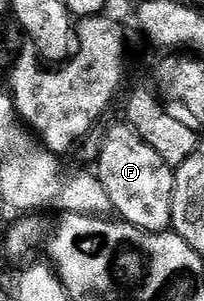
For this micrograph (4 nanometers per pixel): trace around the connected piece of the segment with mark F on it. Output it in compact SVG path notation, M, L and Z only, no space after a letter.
M126 122L115 124L107 132L107 137L102 137L97 157L97 175L99 181L109 190L109 202L114 215L126 224L137 226L146 232L166 232L171 226L171 203L173 202L173 182L175 173L165 162L165 158L157 155L157 150L152 150L134 132Z

